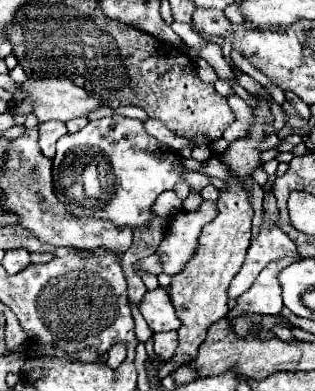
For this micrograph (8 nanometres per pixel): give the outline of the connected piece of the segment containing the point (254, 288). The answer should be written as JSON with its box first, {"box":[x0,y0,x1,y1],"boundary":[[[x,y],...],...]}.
{"box":[226,258,292,316],"boundary":[[[282,258],[270,262],[256,278],[256,282],[238,298],[236,306],[226,316],[242,316],[242,314],[270,314],[276,316],[282,310],[282,288],[278,288],[278,274],[292,260]]]}

